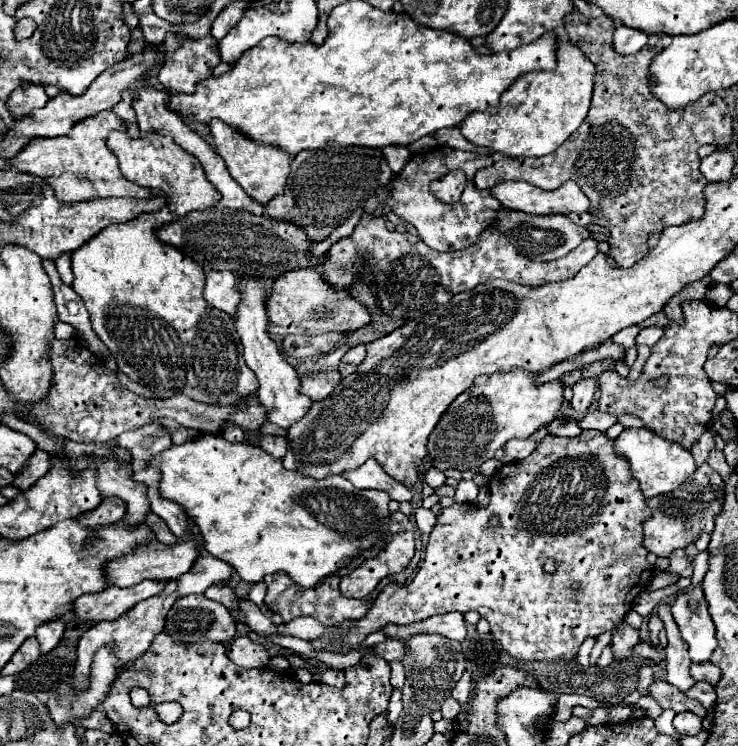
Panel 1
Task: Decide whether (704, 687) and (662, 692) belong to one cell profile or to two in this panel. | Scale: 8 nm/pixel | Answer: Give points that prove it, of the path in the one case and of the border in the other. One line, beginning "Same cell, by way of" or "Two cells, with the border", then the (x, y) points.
Two cells, with the border (684, 692), (686, 694), (686, 697), (689, 697), (690, 699), (695, 699), (696, 701), (700, 701), (700, 703), (702, 703), (702, 705), (708, 710)

